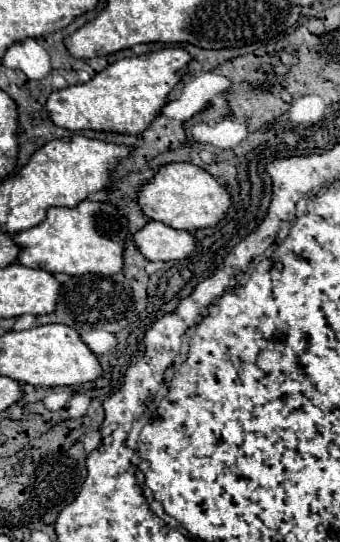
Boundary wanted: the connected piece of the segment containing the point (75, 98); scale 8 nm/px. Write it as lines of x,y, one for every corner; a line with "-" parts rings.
158,49
146,59
120,59
108,65
88,83
54,91
48,97
44,111
54,125
68,131
90,129
118,135
138,135
160,113
166,103
166,95
186,75
190,59
192,57
184,49

